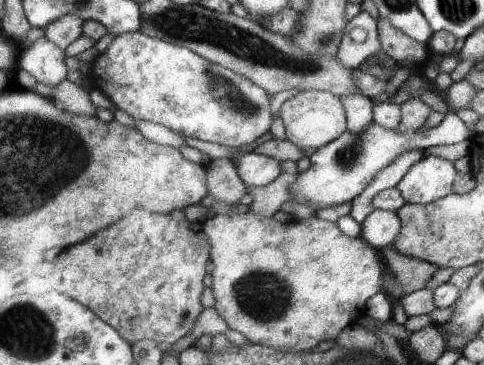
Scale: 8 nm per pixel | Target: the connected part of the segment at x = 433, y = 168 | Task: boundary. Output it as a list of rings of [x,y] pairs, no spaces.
[[[429,155],[413,166],[398,187],[407,203],[430,204],[447,196],[460,175],[456,162]]]

